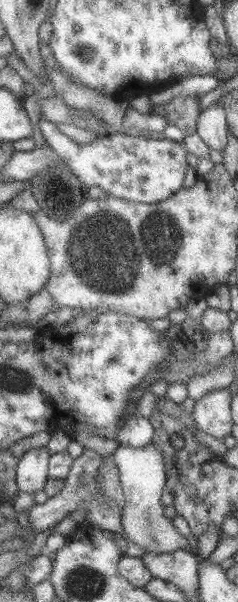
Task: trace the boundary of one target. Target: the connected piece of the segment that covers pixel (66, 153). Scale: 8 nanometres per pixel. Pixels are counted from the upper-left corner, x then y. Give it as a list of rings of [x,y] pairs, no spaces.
[[[44,117],[40,118],[39,127],[47,145],[65,160],[70,170],[84,184],[84,189],[98,186],[106,195],[152,204],[168,200],[183,187],[188,170],[187,148],[184,143],[165,136],[163,139],[154,139],[135,132],[119,132],[104,134],[94,143],[80,145]]]

